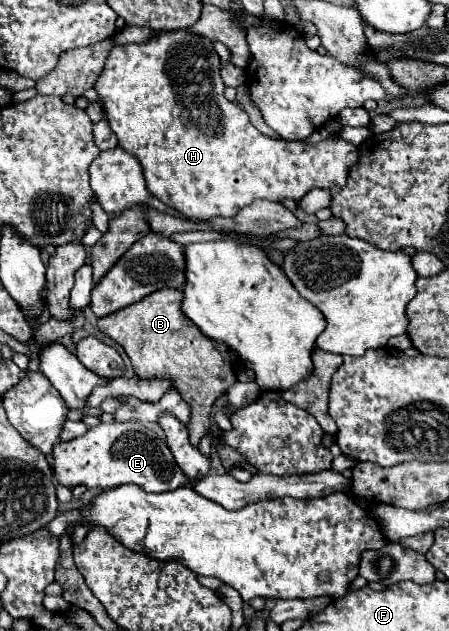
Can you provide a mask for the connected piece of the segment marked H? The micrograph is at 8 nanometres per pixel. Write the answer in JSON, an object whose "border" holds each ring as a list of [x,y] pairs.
{"border":[[[189,30],[159,32],[141,44],[115,46],[105,60],[95,90],[107,122],[111,120],[109,126],[119,146],[139,160],[149,192],[189,218],[209,220],[215,216],[235,216],[257,198],[267,198],[271,202],[291,198],[299,202],[313,188],[343,188],[347,186],[349,170],[359,162],[359,148],[339,136],[313,144],[261,134],[249,122],[245,110],[223,96],[221,60],[213,52],[213,42]]]}

